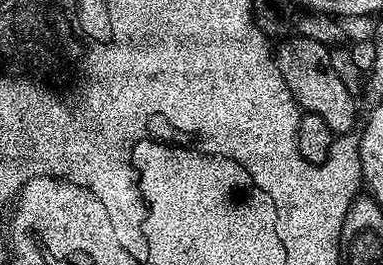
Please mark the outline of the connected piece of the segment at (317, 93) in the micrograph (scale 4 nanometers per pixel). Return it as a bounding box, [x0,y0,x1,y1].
[276,35,358,135]

